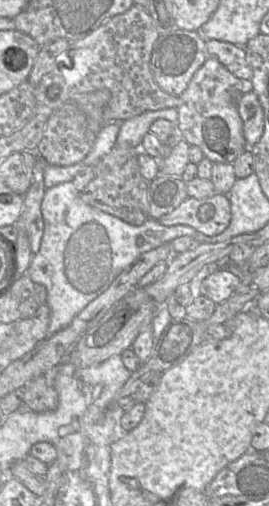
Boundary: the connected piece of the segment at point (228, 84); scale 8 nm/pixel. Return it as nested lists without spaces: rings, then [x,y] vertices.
[[[208,56],[191,78],[187,88],[179,95],[180,104],[177,107],[179,136],[189,145],[199,147],[211,162],[233,164],[244,150],[249,149],[243,135],[243,123],[238,112],[239,99],[246,91],[251,91],[247,90],[246,82],[231,73],[216,57]]]

